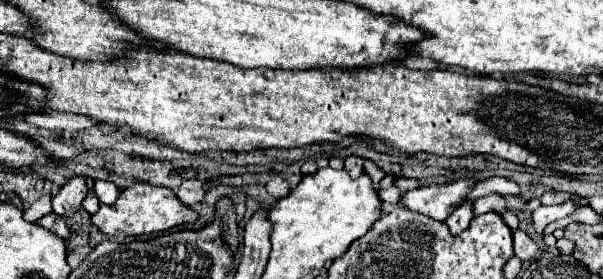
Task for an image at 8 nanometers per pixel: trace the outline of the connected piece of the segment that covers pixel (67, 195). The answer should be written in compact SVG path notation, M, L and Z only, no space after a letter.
M80 176L70 178L60 188L60 192L52 198L52 210L62 218L72 216L76 210L80 210L86 192L88 192L88 188L86 188L86 180L84 178L80 178Z

